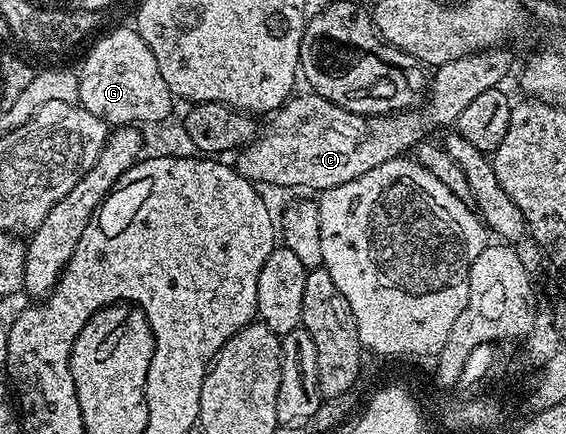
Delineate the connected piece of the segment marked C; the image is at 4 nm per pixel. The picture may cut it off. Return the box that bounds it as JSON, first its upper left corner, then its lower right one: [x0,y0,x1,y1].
[235,47,509,194]

